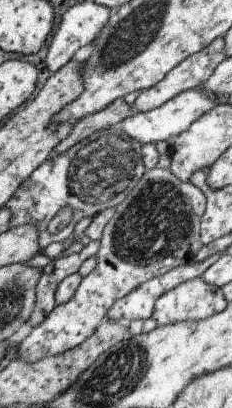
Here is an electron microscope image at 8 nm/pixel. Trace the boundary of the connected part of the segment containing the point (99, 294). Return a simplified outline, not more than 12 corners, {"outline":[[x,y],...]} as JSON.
{"outline":[[148,169],[95,269],[20,343],[35,363],[91,337],[115,301],[194,261],[206,197]]}

